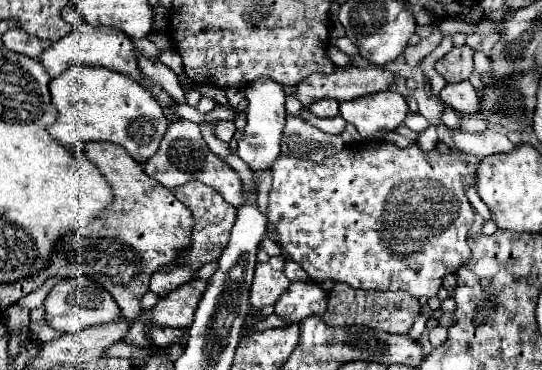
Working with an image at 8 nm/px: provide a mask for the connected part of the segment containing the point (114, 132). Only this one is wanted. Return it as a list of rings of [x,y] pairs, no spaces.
[[[92,66],[70,68],[50,80],[50,92],[58,120],[48,132],[68,148],[82,148],[88,142],[112,142],[126,148],[128,154],[142,164],[156,154],[170,124],[144,86],[114,70]]]

